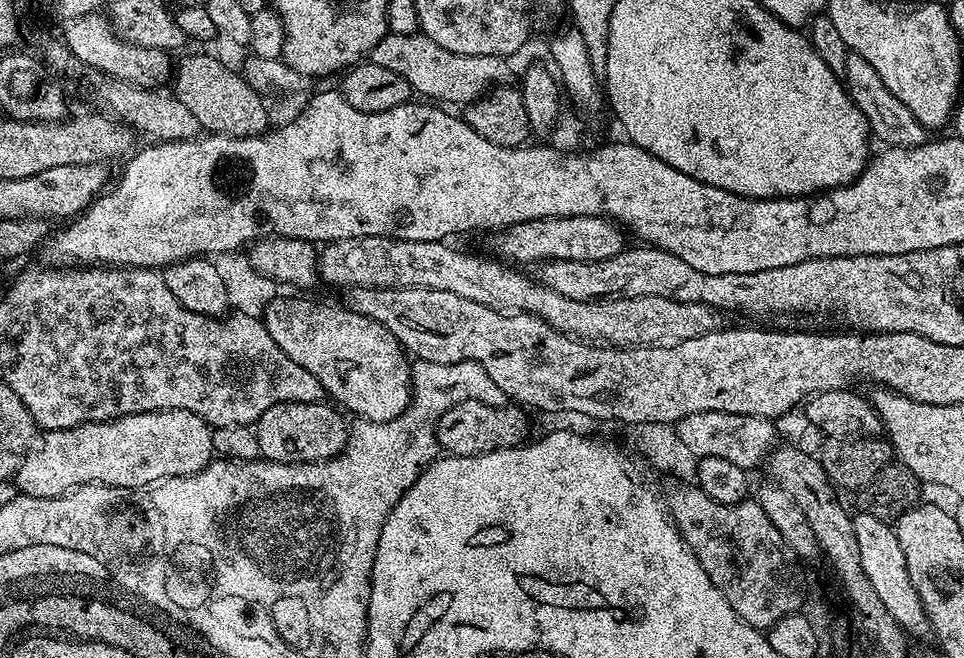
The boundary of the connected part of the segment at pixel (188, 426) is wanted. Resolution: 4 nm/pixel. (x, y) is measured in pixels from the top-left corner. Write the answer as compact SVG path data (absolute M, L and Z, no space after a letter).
M190 410L120 416L98 424L45 431L43 436L40 449L38 444L35 450L29 451L14 477L17 489L34 498L62 496L73 488L97 482L117 488L146 488L167 476L201 472L214 459L212 428L198 414L190 414Z

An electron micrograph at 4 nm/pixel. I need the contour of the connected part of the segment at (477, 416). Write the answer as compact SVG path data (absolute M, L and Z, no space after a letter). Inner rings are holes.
M458 402L458 406L448 408L436 423L436 442L449 456L477 456L496 448L515 448L529 439L528 420L524 415L525 409L520 406L495 408L482 402Z

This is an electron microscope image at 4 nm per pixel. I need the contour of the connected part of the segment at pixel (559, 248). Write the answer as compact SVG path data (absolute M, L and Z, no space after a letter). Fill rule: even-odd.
M547 216L541 220L511 224L508 228L497 231L493 235L496 237L493 238L492 244L496 247L497 257L516 266L522 266L518 264L536 266L550 260L602 262L624 251L626 247L624 235L626 236L625 229L606 216Z

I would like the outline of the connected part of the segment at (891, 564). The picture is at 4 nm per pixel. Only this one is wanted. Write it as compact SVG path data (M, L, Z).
M857 511L852 516L854 539L858 542L858 559L862 562L862 571L870 578L878 599L890 610L894 622L903 629L905 635L913 641L929 639L932 636L930 618L926 618L926 610L922 606L922 598L918 598L918 590L914 590L914 582L910 582L910 570L906 570L906 554L902 554L902 542L898 542L895 527L882 518L874 518L874 514Z

